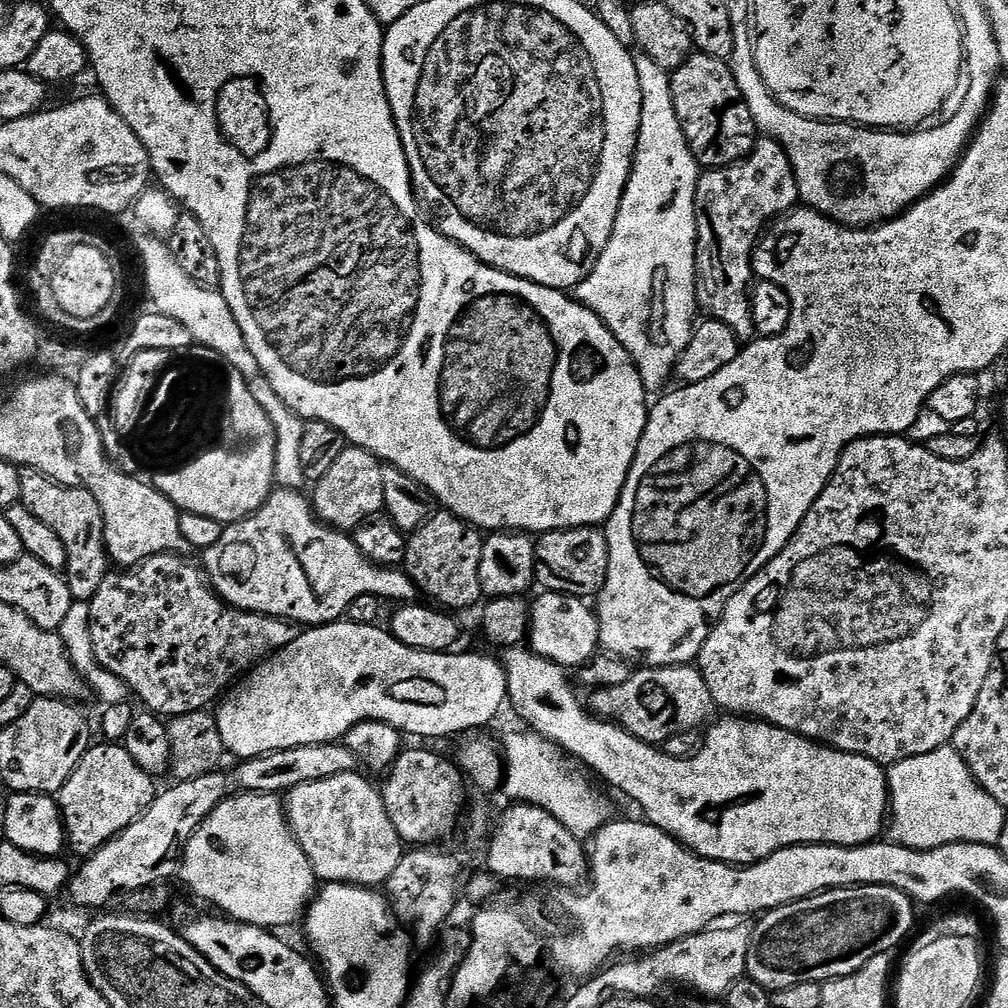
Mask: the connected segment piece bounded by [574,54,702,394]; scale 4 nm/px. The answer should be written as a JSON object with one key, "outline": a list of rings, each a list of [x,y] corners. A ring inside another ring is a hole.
{"outline":[[[643,54],[637,55],[635,62],[638,70],[638,86],[642,86],[642,94],[644,95],[642,98],[642,118],[640,119],[640,129],[636,139],[636,158],[632,162],[632,173],[620,203],[618,218],[614,222],[614,230],[610,234],[610,242],[604,248],[598,262],[592,267],[590,275],[574,289],[574,296],[584,307],[589,308],[599,320],[604,321],[604,325],[611,330],[614,338],[618,338],[618,342],[628,351],[628,357],[632,359],[632,365],[636,367],[642,378],[645,393],[652,394],[656,391],[656,393],[659,393],[661,391],[659,388],[668,379],[670,381],[673,379],[678,358],[690,342],[692,329],[698,320],[698,315],[696,316],[698,305],[696,303],[696,207],[694,206],[694,198],[696,197],[696,184],[700,180],[702,169],[696,163],[694,154],[686,142],[686,134],[682,134],[682,126],[678,122],[678,114],[674,110],[674,94],[672,93],[670,73],[662,70],[662,66],[658,66],[658,62],[654,62],[654,58]]]}

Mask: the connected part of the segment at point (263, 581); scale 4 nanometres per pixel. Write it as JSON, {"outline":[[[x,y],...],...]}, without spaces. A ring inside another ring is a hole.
{"outline":[[[280,488],[273,491],[257,512],[227,525],[224,529],[223,548],[224,553],[213,551],[209,555],[213,556],[206,563],[206,572],[212,587],[216,589],[216,595],[243,612],[287,618],[297,626],[335,624],[347,613],[350,602],[354,602],[354,598],[362,598],[362,594],[374,594],[385,601],[404,602],[414,592],[413,582],[407,572],[381,568],[369,562],[349,533],[329,528],[317,518],[309,497],[300,490]]]}

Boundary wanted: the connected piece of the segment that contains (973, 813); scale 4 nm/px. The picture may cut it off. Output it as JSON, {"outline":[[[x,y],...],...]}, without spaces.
{"outline":[[[945,746],[930,750],[930,754],[918,754],[918,758],[906,758],[891,765],[887,774],[891,839],[895,843],[907,848],[937,848],[947,844],[999,845],[1006,810],[977,782],[964,759],[956,753],[955,747]]]}

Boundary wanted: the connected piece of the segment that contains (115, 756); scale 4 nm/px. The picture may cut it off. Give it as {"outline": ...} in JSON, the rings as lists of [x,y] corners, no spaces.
{"outline":[[[93,743],[78,762],[74,774],[59,790],[58,803],[64,819],[66,840],[80,858],[87,858],[122,830],[126,830],[152,805],[158,795],[157,781],[119,743]]]}

